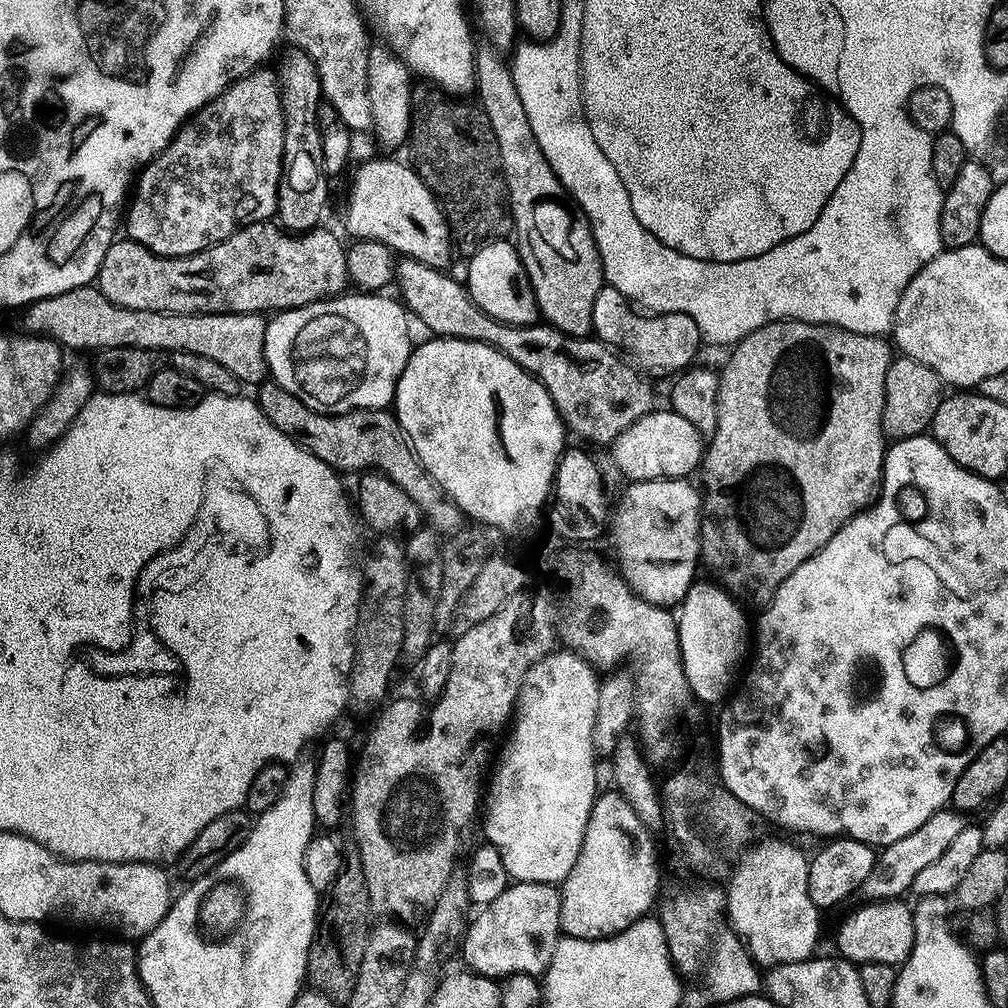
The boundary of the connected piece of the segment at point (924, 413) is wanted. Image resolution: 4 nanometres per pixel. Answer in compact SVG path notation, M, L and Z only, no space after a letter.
M897 355L888 367L884 386L884 409L880 415L880 424L884 427L885 437L895 442L925 435L931 429L934 414L945 395L944 381L934 370L930 370L930 366L909 356Z

